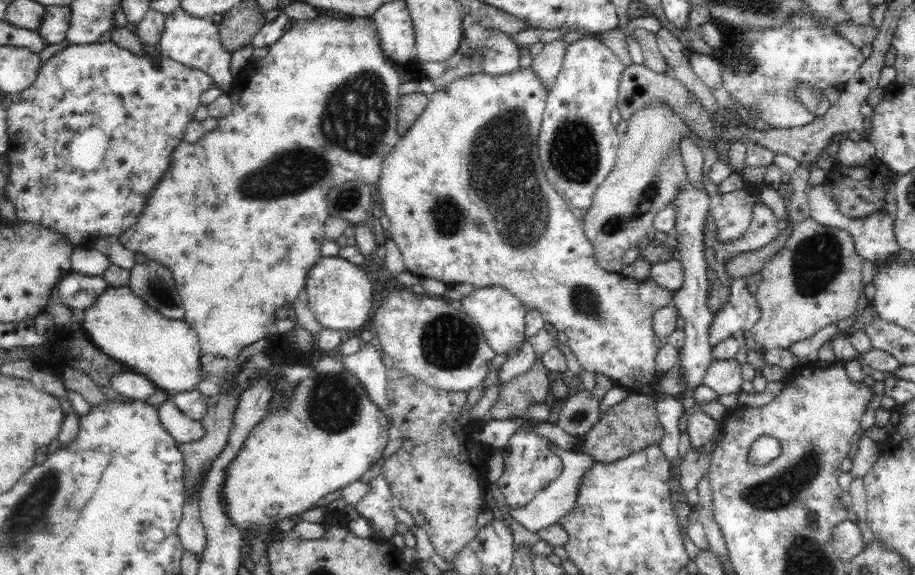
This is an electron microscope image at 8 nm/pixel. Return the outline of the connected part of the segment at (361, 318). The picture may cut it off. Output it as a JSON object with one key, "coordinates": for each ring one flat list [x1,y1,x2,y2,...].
{"coordinates":[[328,256,320,258,318,264,308,272,306,278,306,288,304,292,308,294,308,306,314,312,316,320,326,328,326,330,356,330,366,324,368,312,372,308,372,284,370,278,366,276,364,266,356,266,348,262,346,258,338,256]]}

